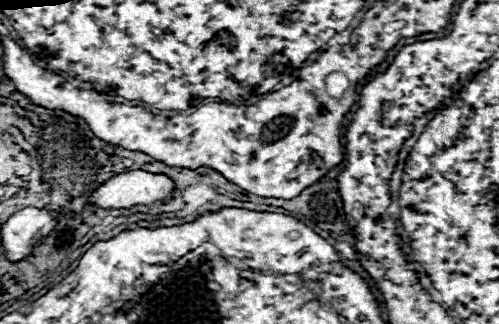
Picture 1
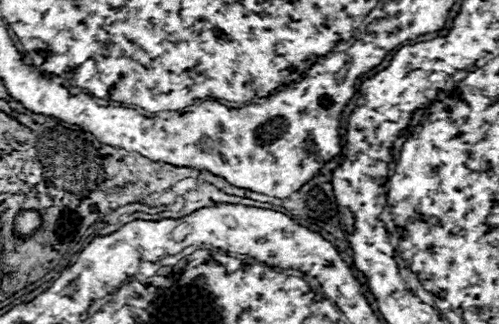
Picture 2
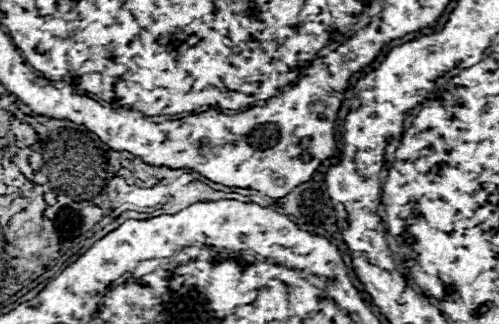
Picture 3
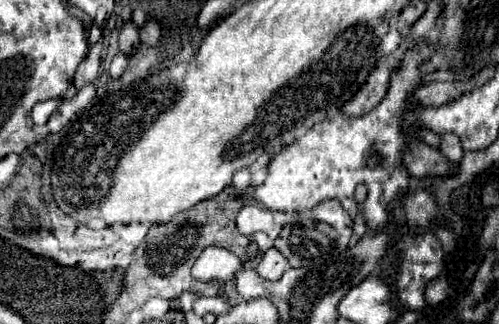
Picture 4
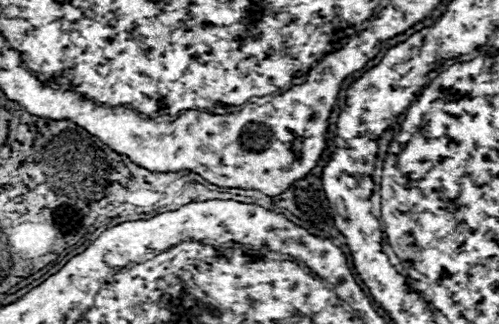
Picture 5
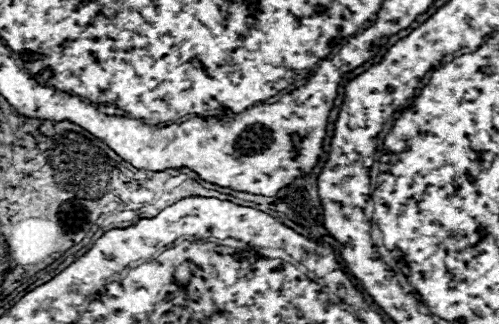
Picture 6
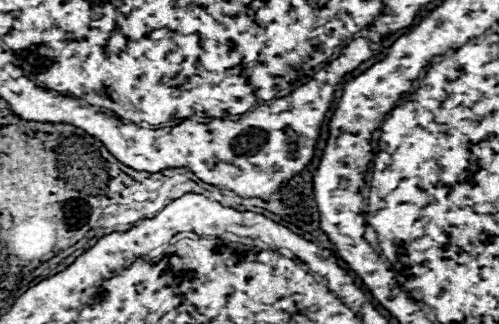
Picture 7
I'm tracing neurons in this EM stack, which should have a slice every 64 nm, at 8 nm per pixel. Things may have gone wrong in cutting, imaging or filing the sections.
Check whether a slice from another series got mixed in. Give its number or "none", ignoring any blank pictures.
4

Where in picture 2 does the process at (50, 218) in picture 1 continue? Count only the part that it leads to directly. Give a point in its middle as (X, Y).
(26, 223)

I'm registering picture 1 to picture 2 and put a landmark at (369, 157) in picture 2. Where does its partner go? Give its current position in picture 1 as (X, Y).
(369, 161)

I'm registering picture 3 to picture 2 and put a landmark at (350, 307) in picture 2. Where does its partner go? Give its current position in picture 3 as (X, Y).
(351, 307)

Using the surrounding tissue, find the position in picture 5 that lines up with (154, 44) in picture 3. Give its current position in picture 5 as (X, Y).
(150, 41)

